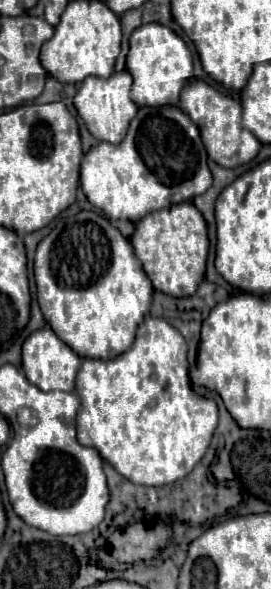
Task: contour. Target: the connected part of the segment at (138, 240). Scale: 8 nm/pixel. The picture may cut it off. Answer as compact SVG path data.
M180 202L162 210L154 210L150 214L146 214L142 220L136 222L136 232L130 238L136 256L142 262L142 268L146 270L152 286L164 294L170 296L190 296L196 292L198 284L204 280L204 272L206 272L206 254L208 254L208 228L206 228L206 220L202 216L202 212L192 204L192 202Z

